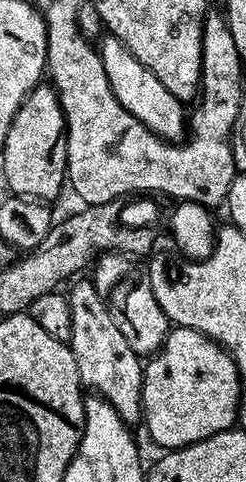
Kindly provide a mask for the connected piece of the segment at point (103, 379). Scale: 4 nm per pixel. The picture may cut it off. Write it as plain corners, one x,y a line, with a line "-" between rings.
78,278
72,284
74,287
67,291
71,305
71,337
68,345
73,350
75,365
79,365
79,377
92,394
101,396
113,406
121,420
130,425
140,424
143,393
142,356
137,355
135,349
131,349
130,343
123,338
119,325
115,325
115,317
111,317
106,296
97,292
97,287
91,280
80,279

